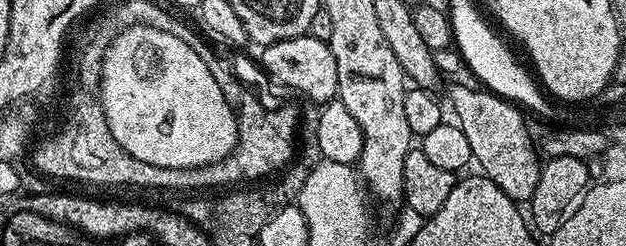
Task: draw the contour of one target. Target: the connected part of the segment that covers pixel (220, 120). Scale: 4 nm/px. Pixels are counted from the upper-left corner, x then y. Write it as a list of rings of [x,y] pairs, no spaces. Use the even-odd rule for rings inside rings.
[[[136,25],[128,26],[126,30],[121,31],[116,36],[114,42],[108,47],[102,62],[102,80],[100,83],[100,97],[104,116],[108,120],[108,128],[112,128],[112,136],[116,136],[116,144],[124,152],[136,156],[136,160],[144,160],[144,164],[152,164],[160,168],[172,168],[173,170],[192,170],[199,166],[211,166],[214,162],[223,162],[223,160],[234,150],[234,145],[238,142],[238,118],[228,100],[224,100],[224,92],[216,84],[215,77],[208,70],[204,60],[192,49],[184,44],[178,36],[172,36],[170,32],[160,31],[158,28]]]

